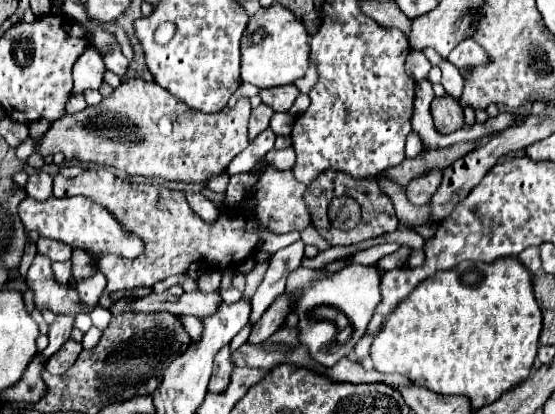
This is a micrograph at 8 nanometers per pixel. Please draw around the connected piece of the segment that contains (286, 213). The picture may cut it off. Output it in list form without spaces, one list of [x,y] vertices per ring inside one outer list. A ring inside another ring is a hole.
[[[259,159],[259,163],[255,163],[255,167],[251,171],[259,173],[257,185],[253,187],[253,199],[251,201],[253,205],[239,207],[242,208],[242,211],[232,211],[239,212],[237,215],[231,215],[227,209],[221,209],[215,223],[205,223],[203,219],[199,219],[199,223],[203,223],[203,227],[199,227],[199,235],[195,235],[195,239],[193,239],[195,211],[189,207],[189,203],[181,191],[173,191],[173,189],[161,187],[161,185],[151,185],[145,181],[137,183],[131,179],[123,179],[123,177],[117,177],[115,173],[105,171],[105,169],[97,169],[97,171],[91,169],[79,177],[73,177],[73,179],[65,179],[63,175],[57,175],[53,195],[55,197],[83,195],[83,197],[107,207],[107,211],[111,211],[111,215],[115,215],[119,219],[119,223],[123,223],[123,229],[127,231],[127,235],[139,235],[139,239],[143,239],[143,245],[145,245],[145,251],[139,259],[123,259],[119,255],[99,255],[99,259],[95,259],[95,267],[107,277],[107,291],[109,293],[129,291],[129,289],[139,289],[139,287],[149,289],[153,283],[163,281],[169,275],[185,273],[193,261],[207,261],[209,265],[217,265],[217,267],[229,267],[231,263],[239,265],[241,261],[251,257],[251,253],[255,251],[255,247],[259,243],[259,229],[261,227],[275,233],[275,235],[283,235],[289,231],[303,231],[305,227],[309,227],[311,217],[309,217],[309,211],[307,211],[305,201],[303,201],[303,193],[307,187],[295,179],[293,171],[279,171],[271,165],[261,167],[261,159]]]

